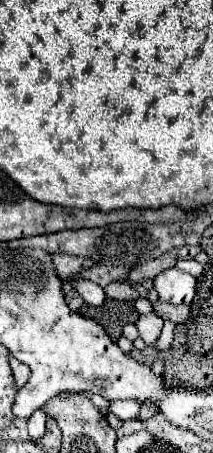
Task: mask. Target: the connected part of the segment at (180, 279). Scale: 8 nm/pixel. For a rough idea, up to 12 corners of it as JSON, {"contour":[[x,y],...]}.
{"contour":[[176,267],[154,277],[160,299],[190,303],[196,279]]}

